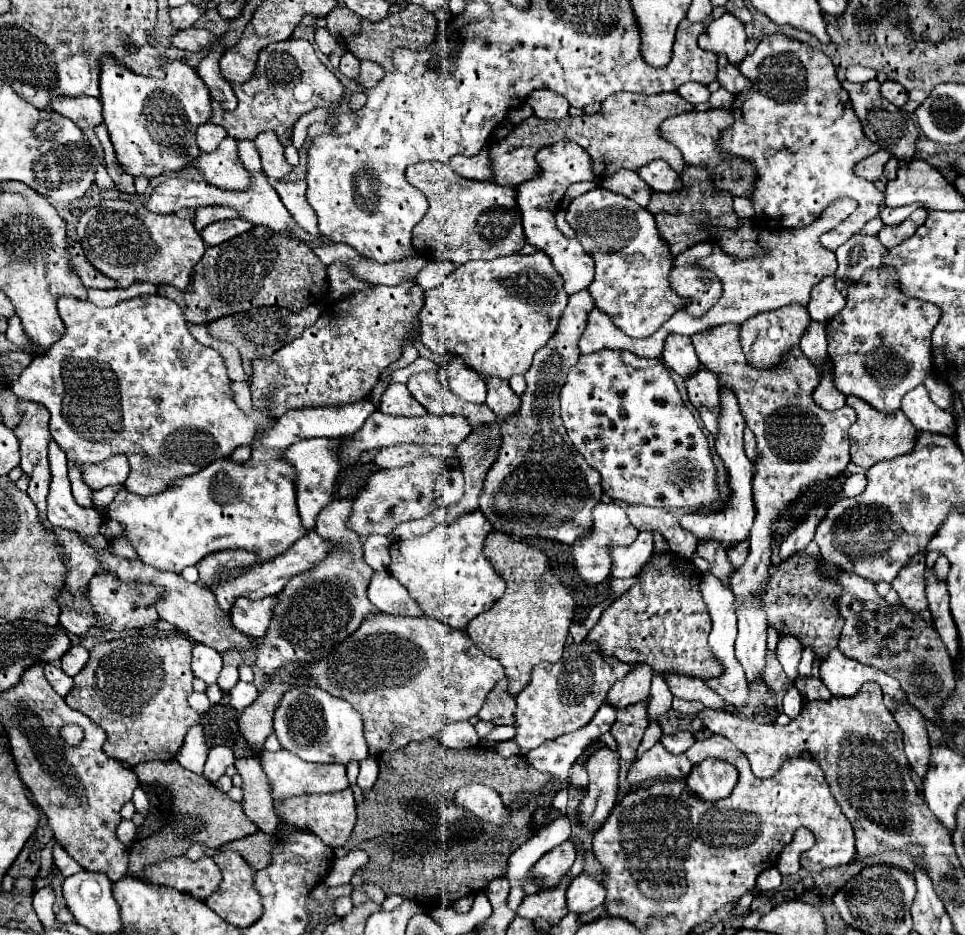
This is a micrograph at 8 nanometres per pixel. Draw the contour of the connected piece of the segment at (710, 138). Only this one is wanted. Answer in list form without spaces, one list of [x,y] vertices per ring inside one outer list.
[[[707,110],[707,112],[685,112],[673,118],[667,118],[659,126],[659,136],[673,144],[675,148],[681,150],[683,160],[689,166],[701,166],[711,174],[711,180],[717,190],[729,192],[731,196],[743,196],[749,198],[751,190],[755,188],[755,168],[745,162],[735,158],[731,152],[723,152],[721,148],[721,134],[733,126],[733,114],[731,110]]]

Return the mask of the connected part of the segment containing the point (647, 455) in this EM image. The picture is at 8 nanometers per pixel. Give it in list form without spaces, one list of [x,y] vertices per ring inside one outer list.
[[[601,350],[601,352],[593,352],[593,354],[587,354],[587,356],[579,356],[577,364],[569,370],[567,374],[567,380],[559,392],[559,402],[561,402],[561,420],[567,428],[567,434],[573,442],[573,446],[585,456],[587,464],[591,468],[595,468],[599,474],[601,474],[601,486],[603,486],[603,492],[609,494],[613,500],[617,502],[625,502],[625,504],[633,504],[633,506],[651,506],[651,508],[665,508],[665,510],[677,510],[681,512],[681,516],[685,514],[701,514],[701,516],[707,516],[707,514],[715,514],[719,512],[725,504],[721,500],[721,492],[719,492],[719,486],[717,486],[717,468],[713,464],[713,456],[711,456],[711,450],[709,450],[709,440],[707,436],[703,434],[703,430],[699,428],[695,416],[691,414],[691,410],[685,406],[685,402],[681,400],[681,394],[665,366],[665,362],[661,358],[639,358],[635,356],[633,352],[629,350]]]

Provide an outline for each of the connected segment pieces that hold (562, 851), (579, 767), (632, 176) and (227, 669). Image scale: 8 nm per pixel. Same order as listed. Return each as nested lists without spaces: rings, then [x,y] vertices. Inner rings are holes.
[[[565,840],[551,852],[543,854],[543,858],[533,866],[533,870],[547,880],[547,886],[555,886],[571,868],[573,860],[575,860],[575,844],[571,840]]]
[[[583,756],[577,760],[577,764],[573,764],[573,772],[569,776],[569,782],[579,784],[579,786],[587,784],[587,772],[585,772],[585,758]]]
[[[617,172],[617,176],[605,178],[603,188],[635,200],[643,208],[647,208],[653,196],[653,188],[649,188],[649,184],[645,184],[645,180],[641,180],[637,172]]]
[[[223,666],[221,674],[219,674],[219,688],[223,690],[223,694],[229,694],[229,690],[239,682],[239,674],[237,674],[237,668],[235,666]]]

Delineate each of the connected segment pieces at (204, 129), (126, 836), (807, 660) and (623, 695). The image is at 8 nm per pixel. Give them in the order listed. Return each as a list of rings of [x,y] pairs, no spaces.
[[[201,124],[197,128],[197,146],[199,150],[203,152],[209,152],[213,148],[217,148],[217,144],[227,136],[227,132],[221,128],[221,126],[215,126],[215,124]]]
[[[123,820],[119,826],[117,826],[117,838],[123,842],[123,844],[129,844],[135,840],[135,824],[133,820]]]
[[[807,646],[803,650],[803,658],[801,658],[801,664],[799,664],[799,676],[809,676],[813,662],[815,662],[815,652],[813,652],[811,646]]]
[[[633,664],[631,672],[623,680],[613,684],[607,702],[613,704],[615,708],[625,708],[629,704],[643,702],[649,696],[651,678],[653,678],[653,668],[649,668],[647,664]]]

